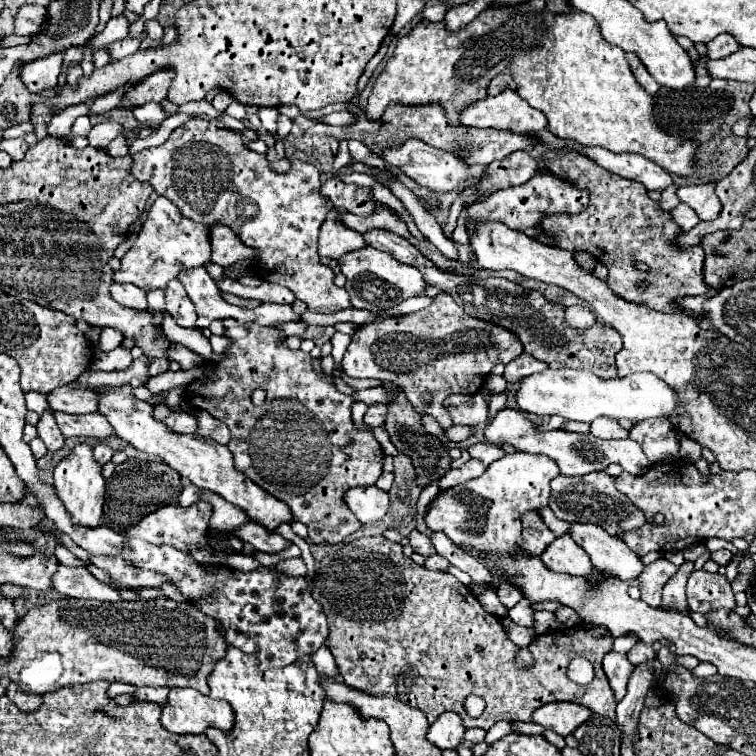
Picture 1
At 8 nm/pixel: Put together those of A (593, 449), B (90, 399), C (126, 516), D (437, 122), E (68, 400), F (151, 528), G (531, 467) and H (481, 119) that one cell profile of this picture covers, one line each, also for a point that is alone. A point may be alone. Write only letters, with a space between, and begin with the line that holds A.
A
B E
C
D
F
G
H

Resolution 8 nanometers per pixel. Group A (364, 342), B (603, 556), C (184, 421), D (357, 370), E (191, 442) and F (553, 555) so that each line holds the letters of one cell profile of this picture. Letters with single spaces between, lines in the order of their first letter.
A D
B
C
E
F

